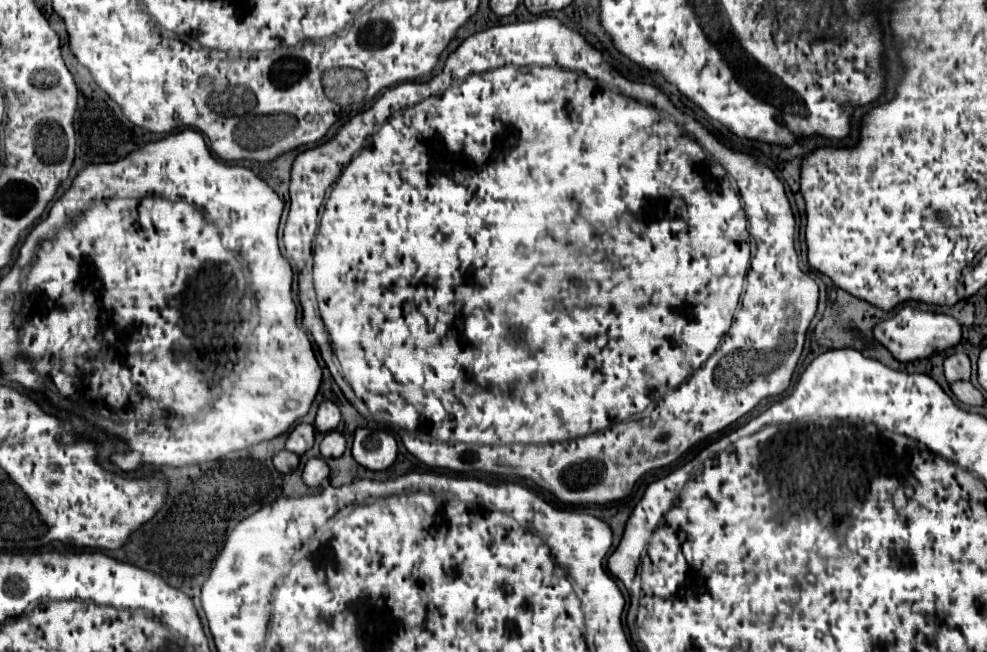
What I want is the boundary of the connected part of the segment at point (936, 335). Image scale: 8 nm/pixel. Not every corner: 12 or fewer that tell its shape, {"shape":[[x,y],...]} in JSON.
{"shape":[[904,306],[874,328],[896,360],[956,346],[952,316]]}

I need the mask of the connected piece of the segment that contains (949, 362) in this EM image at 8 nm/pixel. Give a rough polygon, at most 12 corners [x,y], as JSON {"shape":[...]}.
{"shape":[[952,352],[944,360],[948,384],[970,380],[970,358]]}

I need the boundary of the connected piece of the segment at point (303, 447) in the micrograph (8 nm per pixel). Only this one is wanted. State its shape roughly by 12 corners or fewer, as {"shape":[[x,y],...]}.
{"shape":[[298,424],[286,440],[286,450],[298,456],[314,446],[314,428]]}

